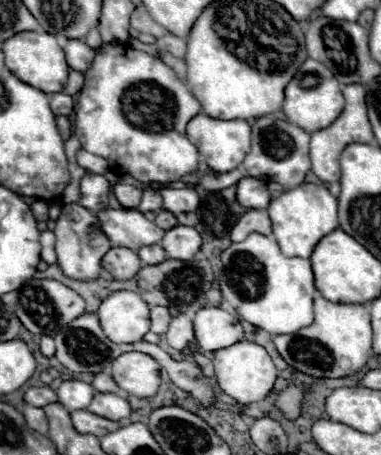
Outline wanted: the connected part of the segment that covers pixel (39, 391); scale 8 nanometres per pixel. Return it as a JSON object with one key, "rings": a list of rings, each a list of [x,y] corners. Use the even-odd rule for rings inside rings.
{"rings":[[[42,386],[42,388],[28,388],[28,390],[24,392],[24,402],[30,404],[30,406],[42,408],[42,406],[46,406],[46,404],[50,404],[50,402],[56,402],[56,400],[58,400],[58,398],[56,398],[54,390],[50,390],[48,386]]]}

